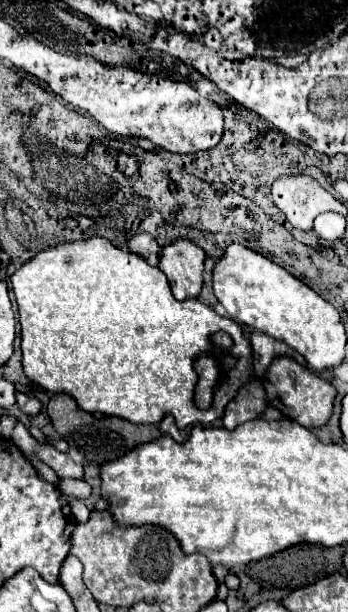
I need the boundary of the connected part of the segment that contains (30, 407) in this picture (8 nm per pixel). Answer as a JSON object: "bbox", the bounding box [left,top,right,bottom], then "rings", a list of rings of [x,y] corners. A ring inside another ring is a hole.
{"bbox":[16,392,42,416],"rings":[[[22,392],[16,394],[16,404],[18,404],[18,408],[20,408],[22,412],[26,412],[26,414],[30,414],[30,416],[34,416],[34,414],[38,414],[38,412],[42,410],[42,404],[40,404],[38,398],[28,396],[28,394],[22,394]]]}

